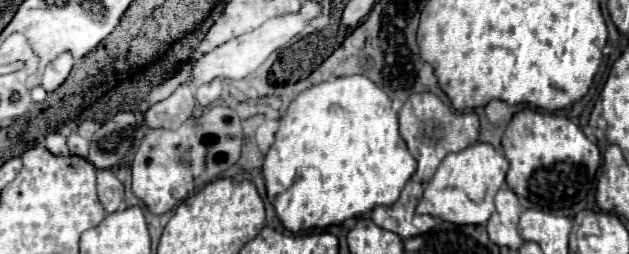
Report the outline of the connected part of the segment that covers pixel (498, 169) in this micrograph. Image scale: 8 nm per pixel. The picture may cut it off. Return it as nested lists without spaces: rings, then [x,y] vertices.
[[[474,143],[464,151],[450,153],[440,163],[432,181],[424,189],[416,211],[440,217],[456,225],[482,225],[494,213],[494,195],[502,187],[508,171],[508,159],[490,143]]]

